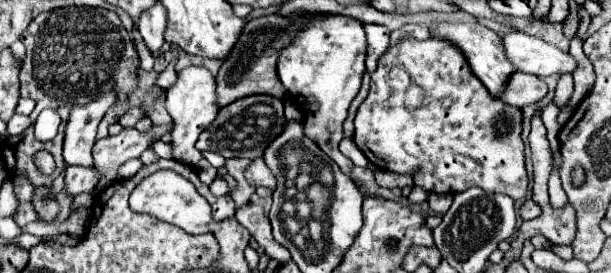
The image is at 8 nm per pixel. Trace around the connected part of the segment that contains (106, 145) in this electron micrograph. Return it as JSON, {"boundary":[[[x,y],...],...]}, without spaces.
{"boundary":[[[153,125],[149,133],[139,133],[137,129],[123,129],[119,135],[109,135],[105,139],[99,139],[93,147],[95,169],[101,175],[97,191],[107,187],[111,181],[117,181],[117,169],[127,159],[139,157],[147,149],[147,145],[153,139],[159,139],[167,129],[171,127]]]}

